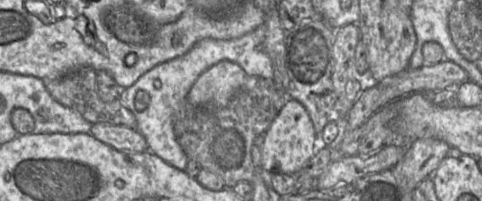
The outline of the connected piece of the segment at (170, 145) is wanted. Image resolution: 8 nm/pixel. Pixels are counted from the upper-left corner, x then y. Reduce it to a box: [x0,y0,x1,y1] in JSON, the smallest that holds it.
[119,25,273,171]

